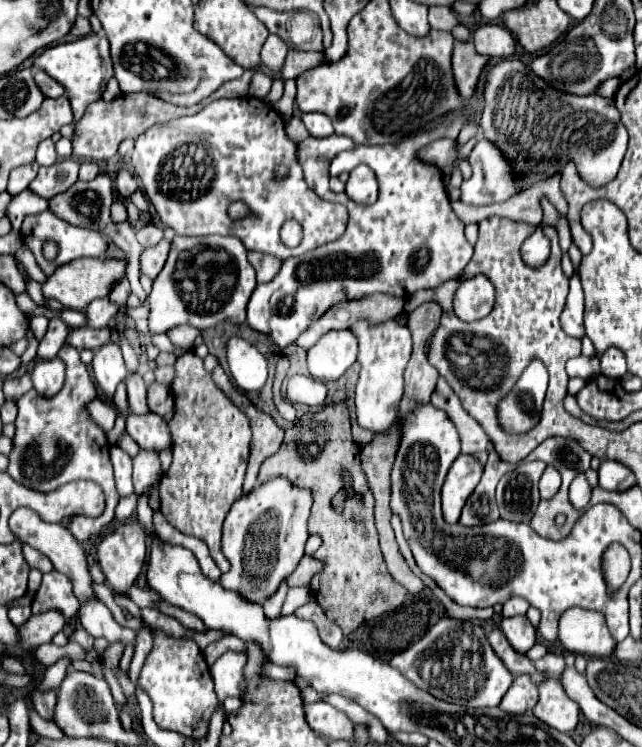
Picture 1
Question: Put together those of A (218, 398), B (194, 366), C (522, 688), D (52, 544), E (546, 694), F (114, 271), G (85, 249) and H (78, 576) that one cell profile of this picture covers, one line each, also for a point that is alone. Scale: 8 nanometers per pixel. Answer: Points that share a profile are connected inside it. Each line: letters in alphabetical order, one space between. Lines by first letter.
A B
C
D H
E
F
G

